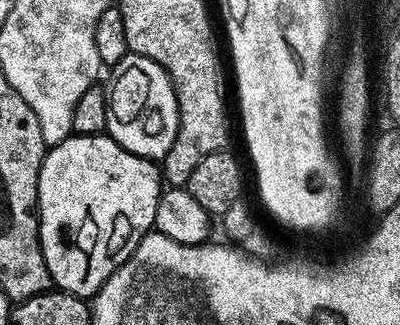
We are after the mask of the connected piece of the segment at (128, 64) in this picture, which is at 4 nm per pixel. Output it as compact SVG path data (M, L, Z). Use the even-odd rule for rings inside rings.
M125 55L121 61L111 68L113 77L107 83L107 132L119 146L123 146L131 154L142 156L154 162L161 162L171 150L176 140L179 122L179 106L175 98L173 82L169 75L157 65L151 58L146 56Z

